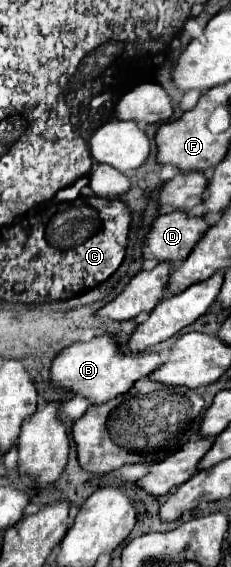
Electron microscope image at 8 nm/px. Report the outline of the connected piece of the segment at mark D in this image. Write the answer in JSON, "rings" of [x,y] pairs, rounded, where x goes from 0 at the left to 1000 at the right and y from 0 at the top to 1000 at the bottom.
{"rings":[[[779,370],[719,381],[684,381],[632,420],[615,451],[788,462],[900,402],[909,392],[883,381],[823,381],[814,374]]]}

